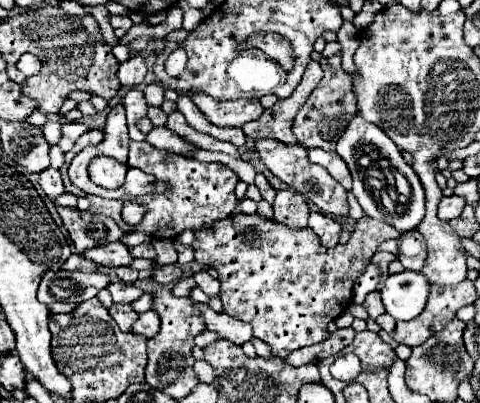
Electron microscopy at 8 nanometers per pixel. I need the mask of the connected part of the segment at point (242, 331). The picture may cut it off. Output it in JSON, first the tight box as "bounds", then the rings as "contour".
{"bounds":[196,304,254,344],"contour":[[[196,304],[196,306],[202,312],[202,318],[206,320],[208,330],[218,332],[222,338],[226,338],[234,344],[244,344],[244,342],[254,338],[250,324],[240,322],[240,320],[236,320],[236,318],[224,314],[224,312],[216,314],[210,306],[202,306],[202,304]]]}

